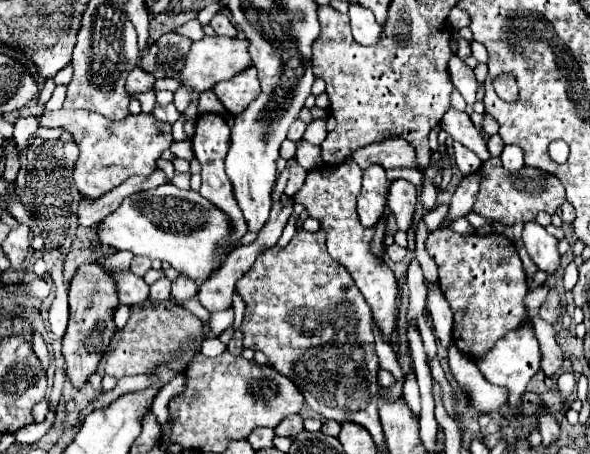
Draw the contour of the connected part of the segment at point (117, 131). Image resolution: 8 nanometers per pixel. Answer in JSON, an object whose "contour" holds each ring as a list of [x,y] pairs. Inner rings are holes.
{"contour":[[[45,110],[35,118],[39,120],[39,128],[65,126],[67,132],[73,134],[83,156],[83,160],[75,162],[73,178],[79,192],[91,198],[103,196],[105,192],[113,190],[133,174],[151,174],[155,170],[155,160],[161,158],[163,150],[167,150],[169,144],[173,142],[171,124],[159,122],[155,116],[149,114],[127,116],[125,120],[111,122],[101,114],[87,110],[55,110],[55,112]]]}

